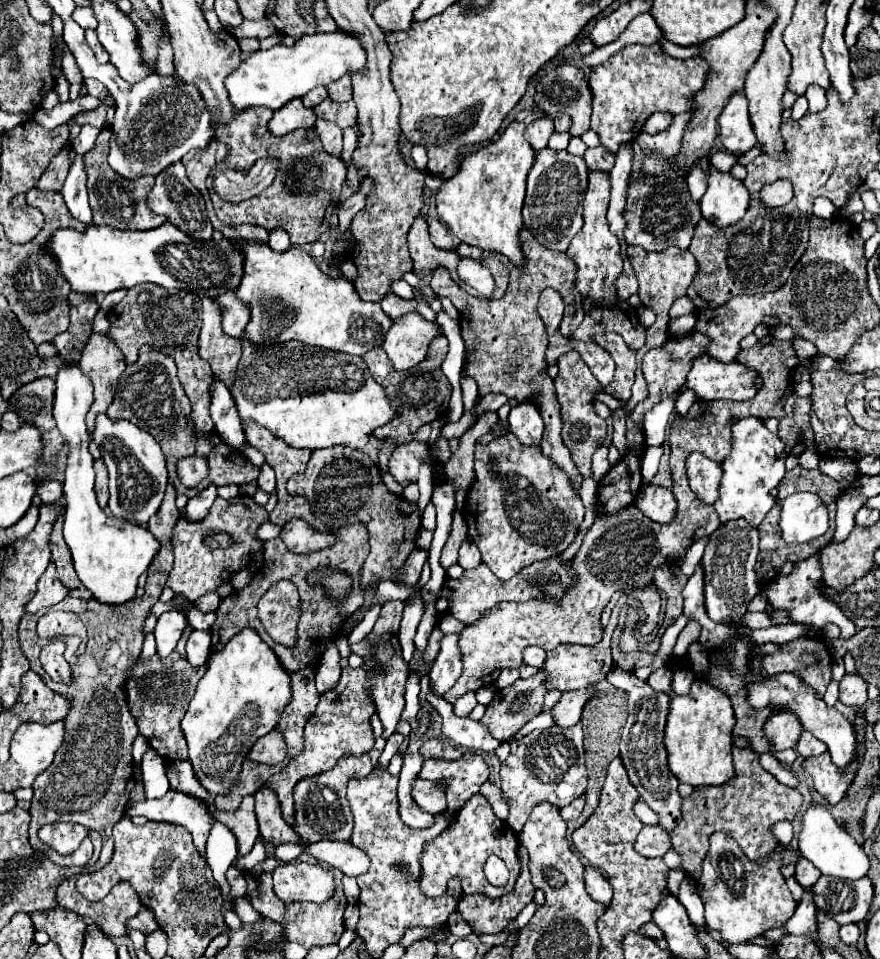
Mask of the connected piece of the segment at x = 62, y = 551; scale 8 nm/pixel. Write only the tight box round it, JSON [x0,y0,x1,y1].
[51,515,81,589]

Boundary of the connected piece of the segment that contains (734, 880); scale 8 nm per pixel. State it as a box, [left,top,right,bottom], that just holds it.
[699,833,795,943]

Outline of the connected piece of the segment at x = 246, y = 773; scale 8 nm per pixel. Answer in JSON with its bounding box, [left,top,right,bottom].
[215,761,281,809]

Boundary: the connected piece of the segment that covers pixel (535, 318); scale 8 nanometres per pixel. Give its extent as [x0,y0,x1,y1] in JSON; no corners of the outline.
[431,229,585,487]

